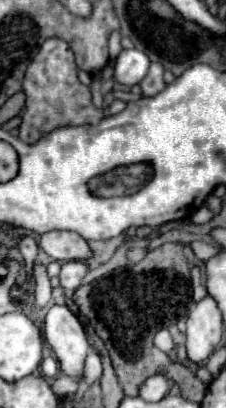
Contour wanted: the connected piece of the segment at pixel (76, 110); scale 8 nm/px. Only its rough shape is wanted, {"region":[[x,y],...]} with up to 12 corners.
{"region":[[60,38],[26,70],[20,140],[62,126],[98,124],[104,110],[78,80]]}

